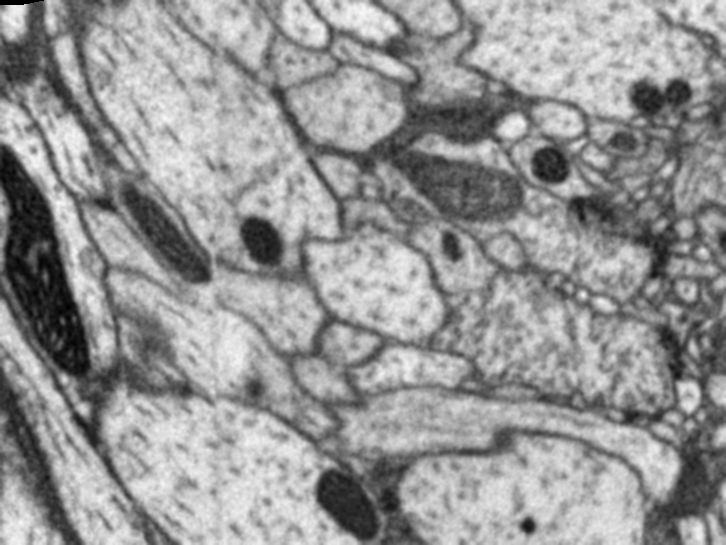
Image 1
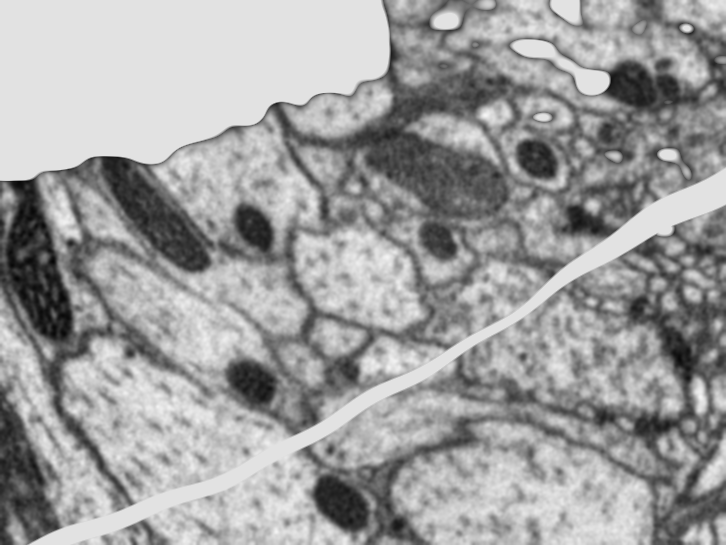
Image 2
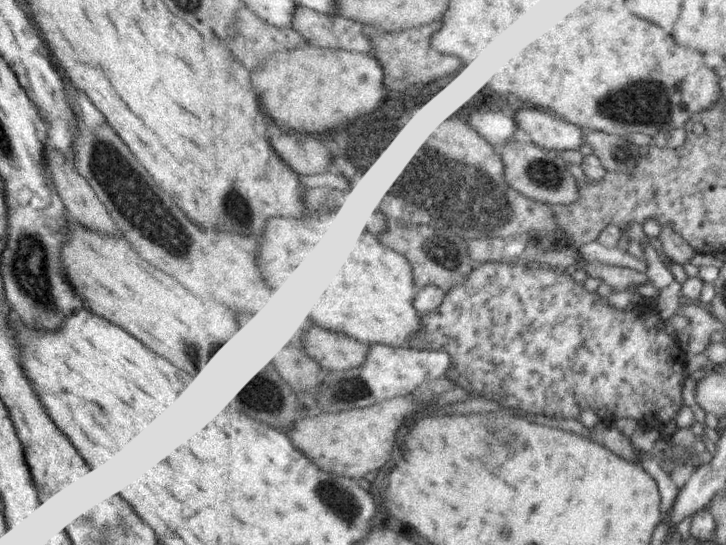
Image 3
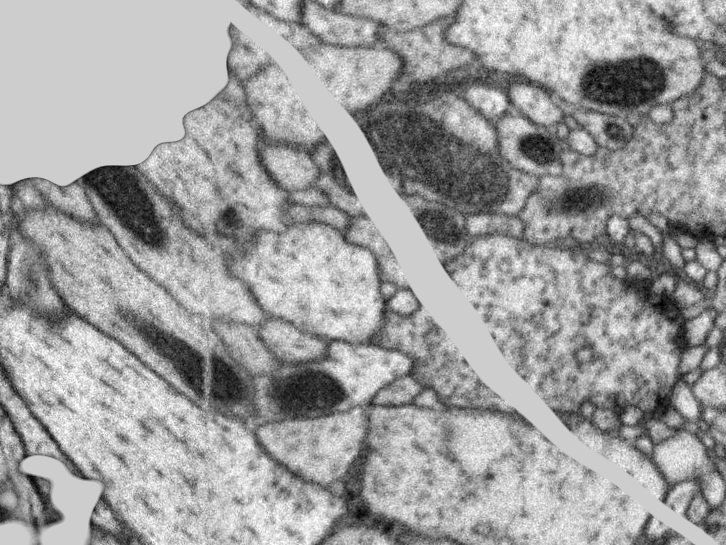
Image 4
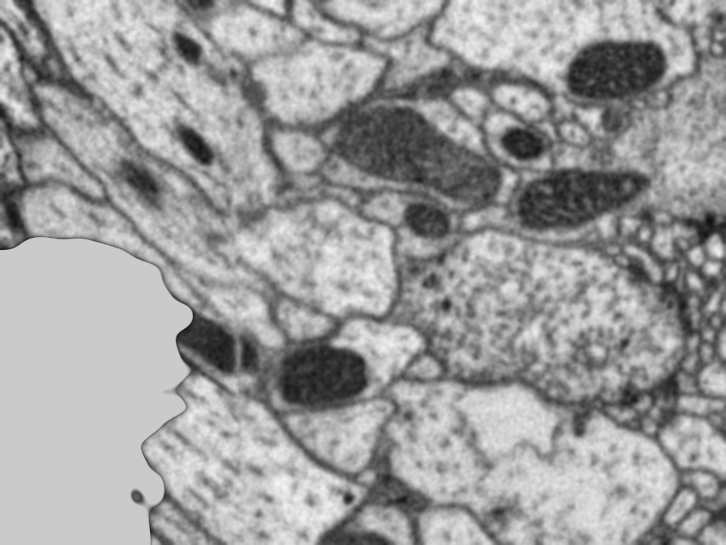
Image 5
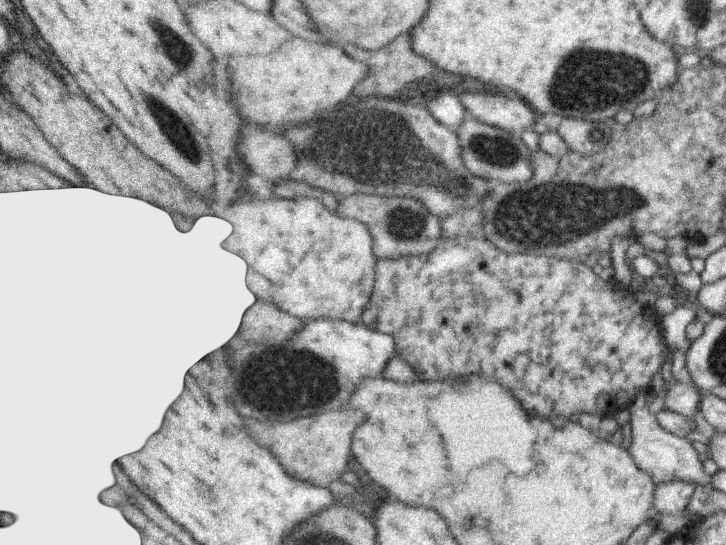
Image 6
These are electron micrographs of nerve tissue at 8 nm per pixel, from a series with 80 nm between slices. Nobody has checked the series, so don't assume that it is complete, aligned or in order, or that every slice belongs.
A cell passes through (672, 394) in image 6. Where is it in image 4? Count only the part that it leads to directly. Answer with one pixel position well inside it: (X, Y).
(714, 388)

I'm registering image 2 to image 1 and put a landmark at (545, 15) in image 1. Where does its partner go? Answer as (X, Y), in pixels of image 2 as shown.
(541, 2)

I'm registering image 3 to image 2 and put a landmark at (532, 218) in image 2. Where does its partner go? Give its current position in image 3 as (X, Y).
(546, 236)

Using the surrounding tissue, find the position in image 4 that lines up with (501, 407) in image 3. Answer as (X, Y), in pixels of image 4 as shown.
(487, 410)

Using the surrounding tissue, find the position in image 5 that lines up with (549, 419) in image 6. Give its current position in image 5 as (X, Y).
(569, 405)

